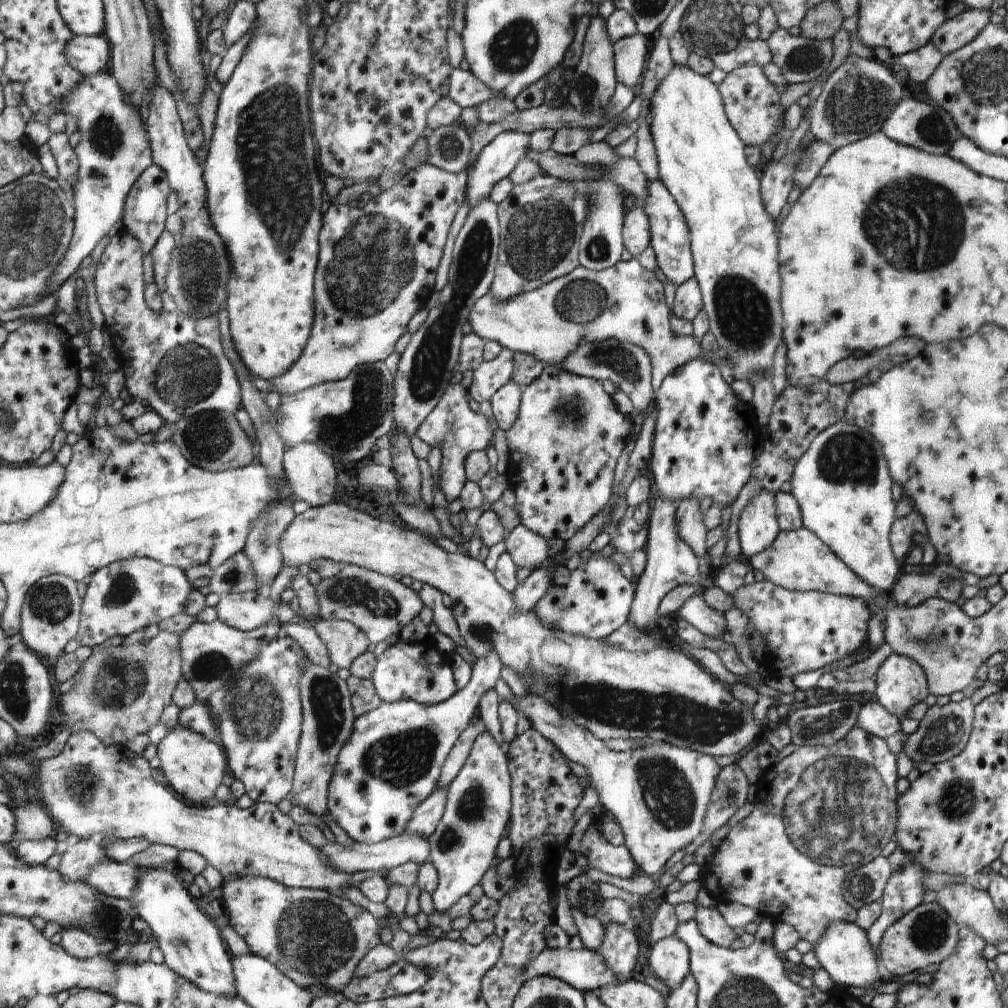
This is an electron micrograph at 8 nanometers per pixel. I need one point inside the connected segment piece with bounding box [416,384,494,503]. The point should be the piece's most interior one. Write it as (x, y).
(460, 431)

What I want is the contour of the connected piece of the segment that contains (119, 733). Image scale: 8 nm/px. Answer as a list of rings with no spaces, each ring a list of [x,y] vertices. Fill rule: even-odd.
[[[162,630],[155,638],[148,642],[148,644],[138,642],[130,646],[130,642],[128,642],[128,646],[122,644],[117,647],[116,642],[114,642],[114,644],[112,644],[112,642],[108,642],[108,644],[104,644],[104,646],[96,648],[96,654],[93,654],[85,662],[82,671],[78,674],[78,676],[76,676],[75,680],[77,683],[74,688],[69,693],[62,696],[62,708],[64,711],[63,718],[67,726],[74,726],[75,732],[80,730],[90,730],[93,734],[98,734],[98,738],[100,738],[103,742],[108,743],[109,746],[129,746],[130,742],[134,741],[134,738],[137,738],[140,734],[148,734],[154,726],[158,726],[160,722],[163,722],[163,715],[165,714],[165,711],[169,709],[170,704],[174,703],[174,696],[177,693],[178,686],[181,685],[182,680],[185,679],[185,651],[184,648],[182,648],[182,633],[183,632],[169,632],[167,630]]]

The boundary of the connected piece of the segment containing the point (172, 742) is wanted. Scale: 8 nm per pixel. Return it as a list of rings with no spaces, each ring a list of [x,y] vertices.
[[[178,726],[178,728],[169,730],[167,737],[159,744],[158,748],[163,771],[173,789],[196,804],[214,806],[218,790],[224,785],[226,772],[229,772],[229,755],[225,752],[222,744],[209,740],[204,734],[200,734],[188,726]]]

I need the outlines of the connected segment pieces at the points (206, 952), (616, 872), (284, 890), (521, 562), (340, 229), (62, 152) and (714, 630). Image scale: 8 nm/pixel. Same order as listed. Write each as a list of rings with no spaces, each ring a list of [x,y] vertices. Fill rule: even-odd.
[[[146,868],[138,884],[136,896],[131,904],[138,918],[146,921],[160,943],[165,963],[183,978],[224,998],[237,997],[236,968],[229,948],[218,930],[214,918],[208,918],[204,910],[190,896],[188,885],[181,881],[180,870],[165,868]]]
[[[592,824],[580,840],[578,854],[588,860],[589,868],[623,879],[636,876],[637,862],[625,845],[612,846]]]
[[[262,876],[234,878],[223,884],[231,926],[249,945],[250,953],[268,959],[306,989],[320,984],[341,993],[352,968],[380,944],[380,924],[364,908],[324,890],[289,888]]]
[[[520,523],[507,535],[504,540],[506,552],[510,554],[518,569],[524,567],[528,570],[536,570],[549,558],[546,538],[526,528],[524,524]]]
[[[426,163],[410,170],[394,186],[368,200],[365,208],[360,209],[352,203],[331,204],[326,212],[326,234],[322,234],[322,266],[316,268],[316,316],[310,339],[292,367],[271,381],[274,391],[280,396],[288,396],[318,384],[343,380],[356,366],[386,360],[394,352],[410,318],[426,306],[434,292],[436,268],[441,264],[452,218],[464,202],[468,184],[465,170],[450,174]]]
[[[56,132],[48,143],[59,166],[60,177],[72,185],[73,188],[68,191],[74,194],[80,176],[80,160],[76,149],[70,144],[70,136],[66,132]]]
[[[700,593],[694,594],[682,606],[679,615],[706,636],[714,636],[716,639],[722,634],[729,634],[724,614],[710,609]]]

